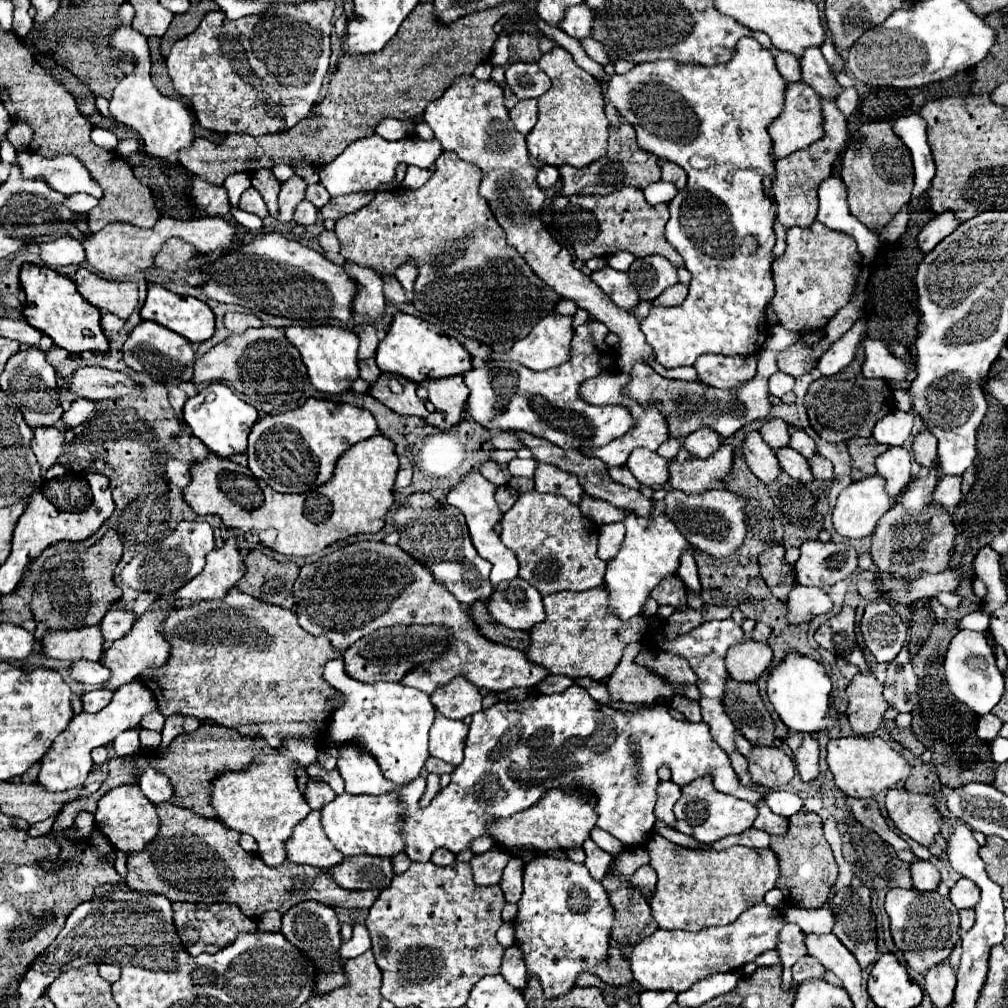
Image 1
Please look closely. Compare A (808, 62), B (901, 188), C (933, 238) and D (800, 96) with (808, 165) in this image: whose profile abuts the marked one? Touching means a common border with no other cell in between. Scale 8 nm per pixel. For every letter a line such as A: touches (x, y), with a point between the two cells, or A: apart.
A: touches (827, 97)
B: touches (846, 146)
C: apart
D: touches (812, 142)

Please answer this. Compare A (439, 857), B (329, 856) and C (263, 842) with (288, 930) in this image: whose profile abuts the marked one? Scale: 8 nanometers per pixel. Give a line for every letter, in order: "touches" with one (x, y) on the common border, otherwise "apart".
A: apart
B: apart
C: apart

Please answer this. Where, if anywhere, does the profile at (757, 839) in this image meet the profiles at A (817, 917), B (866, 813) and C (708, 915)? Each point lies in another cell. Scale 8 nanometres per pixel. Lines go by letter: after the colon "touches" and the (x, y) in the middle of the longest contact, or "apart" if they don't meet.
A: apart
B: apart
C: touches (735, 845)

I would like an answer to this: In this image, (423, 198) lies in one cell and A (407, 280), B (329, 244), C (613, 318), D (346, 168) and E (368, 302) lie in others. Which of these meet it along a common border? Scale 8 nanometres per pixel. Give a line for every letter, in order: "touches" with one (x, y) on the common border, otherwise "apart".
A: touches (417, 273)
B: touches (337, 240)
C: touches (501, 226)
D: touches (438, 156)
E: touches (364, 266)

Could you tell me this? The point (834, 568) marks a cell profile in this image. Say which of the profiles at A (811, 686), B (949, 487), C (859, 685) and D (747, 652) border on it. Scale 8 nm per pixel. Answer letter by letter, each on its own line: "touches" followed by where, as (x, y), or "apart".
A: apart
B: apart
C: apart
D: apart

